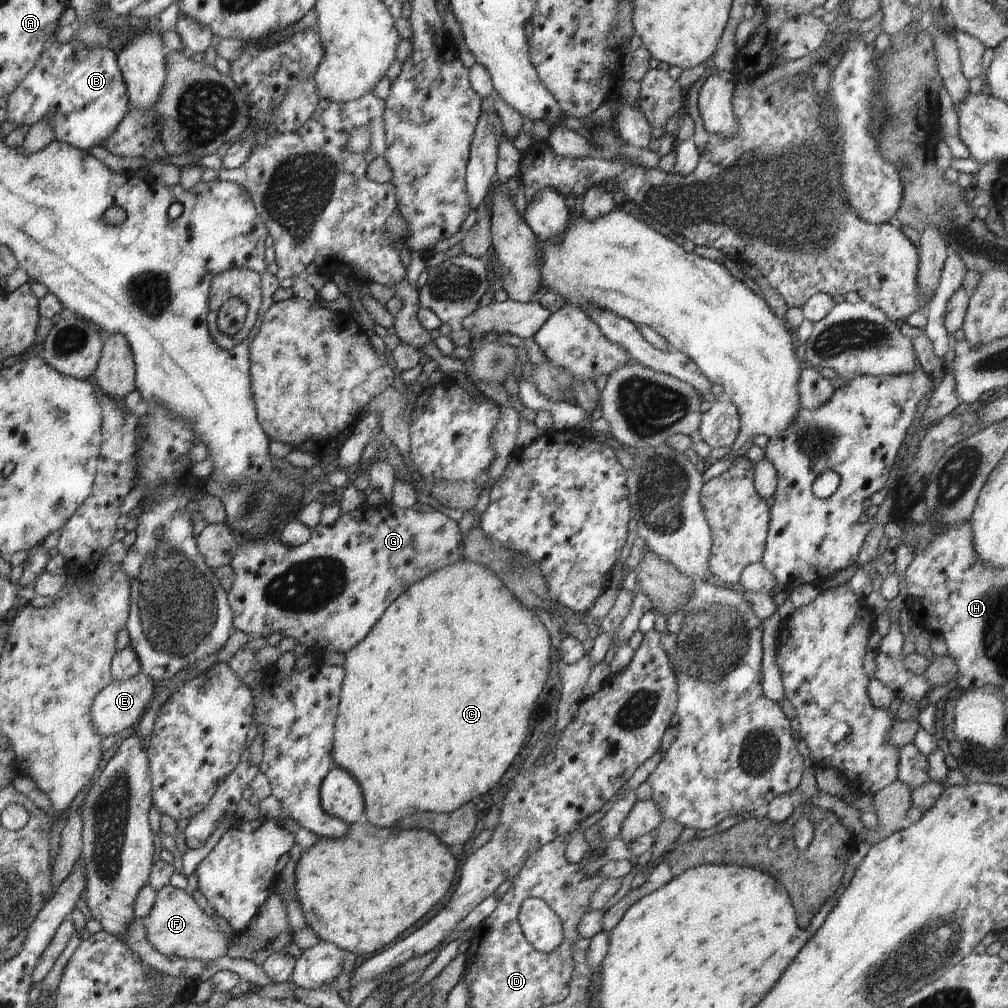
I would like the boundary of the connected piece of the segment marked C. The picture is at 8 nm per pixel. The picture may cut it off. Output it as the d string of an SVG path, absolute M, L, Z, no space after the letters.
M470 559L428 574L408 587L379 618L371 631L346 654L345 677L341 686L338 716L335 718L333 759L345 768L362 789L366 820L376 828L386 828L414 812L442 812L448 814L463 804L490 792L519 755L530 732L530 713L534 701L542 692L551 669L550 637L545 625L533 611L527 609L493 574L489 568Z

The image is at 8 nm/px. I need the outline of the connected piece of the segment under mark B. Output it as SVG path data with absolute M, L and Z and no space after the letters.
M73 38L68 43L56 40L47 50L43 50L34 68L6 99L6 120L12 120L17 128L22 125L30 128L37 120L48 119L53 126L56 140L85 151L92 146L102 146L103 140L116 130L130 106L114 51L106 47L89 49L82 43L76 43Z

